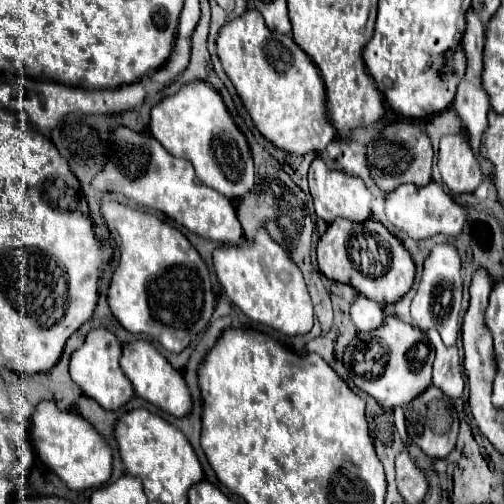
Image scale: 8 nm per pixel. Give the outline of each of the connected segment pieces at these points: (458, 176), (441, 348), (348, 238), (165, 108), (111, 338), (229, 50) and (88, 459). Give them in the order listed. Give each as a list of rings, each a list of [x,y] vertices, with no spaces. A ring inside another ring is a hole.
[[[463,133],[441,137],[437,165],[451,193],[473,193],[483,181],[479,161]]]
[[[429,329],[427,335],[437,349],[435,363],[433,363],[433,385],[439,387],[451,401],[455,401],[461,397],[463,385],[465,385],[457,347],[447,347],[441,341],[437,329]]]
[[[337,217],[337,221],[327,227],[317,243],[317,263],[325,277],[351,285],[379,305],[399,301],[411,289],[415,277],[415,263],[409,251],[395,235],[387,231],[381,221],[375,219],[355,223]]]
[[[191,81],[189,85],[183,85],[175,95],[165,97],[159,105],[151,109],[151,123],[149,123],[151,135],[169,151],[173,157],[183,157],[187,159],[193,167],[197,177],[219,191],[221,195],[229,199],[241,199],[245,193],[249,193],[255,185],[253,177],[253,159],[251,159],[251,149],[245,139],[245,135],[239,131],[239,127],[233,123],[221,95],[205,81]]]
[[[91,329],[85,337],[85,343],[73,353],[71,365],[69,365],[71,379],[83,389],[83,393],[87,397],[95,399],[103,409],[109,409],[109,411],[117,411],[135,395],[131,381],[123,375],[123,371],[119,367],[121,351],[123,351],[123,347],[111,331]]]
[[[247,9],[241,17],[227,21],[217,37],[217,55],[229,79],[233,81],[245,109],[249,111],[255,127],[261,135],[275,147],[287,153],[321,153],[331,139],[335,139],[335,127],[327,121],[325,113],[325,87],[315,63],[305,55],[305,51],[293,41],[291,35],[277,33],[269,29],[257,9]]]
[[[55,401],[37,405],[31,419],[31,439],[39,459],[53,469],[69,489],[83,491],[103,485],[113,471],[113,451],[99,431],[77,411],[61,411]]]

